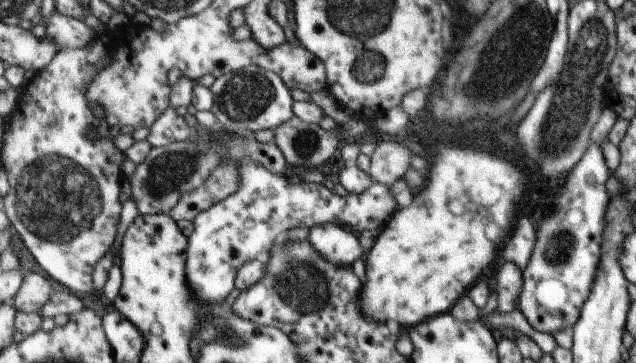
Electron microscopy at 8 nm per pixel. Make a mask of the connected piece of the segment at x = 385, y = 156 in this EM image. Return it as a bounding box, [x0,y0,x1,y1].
[368,138,412,187]

